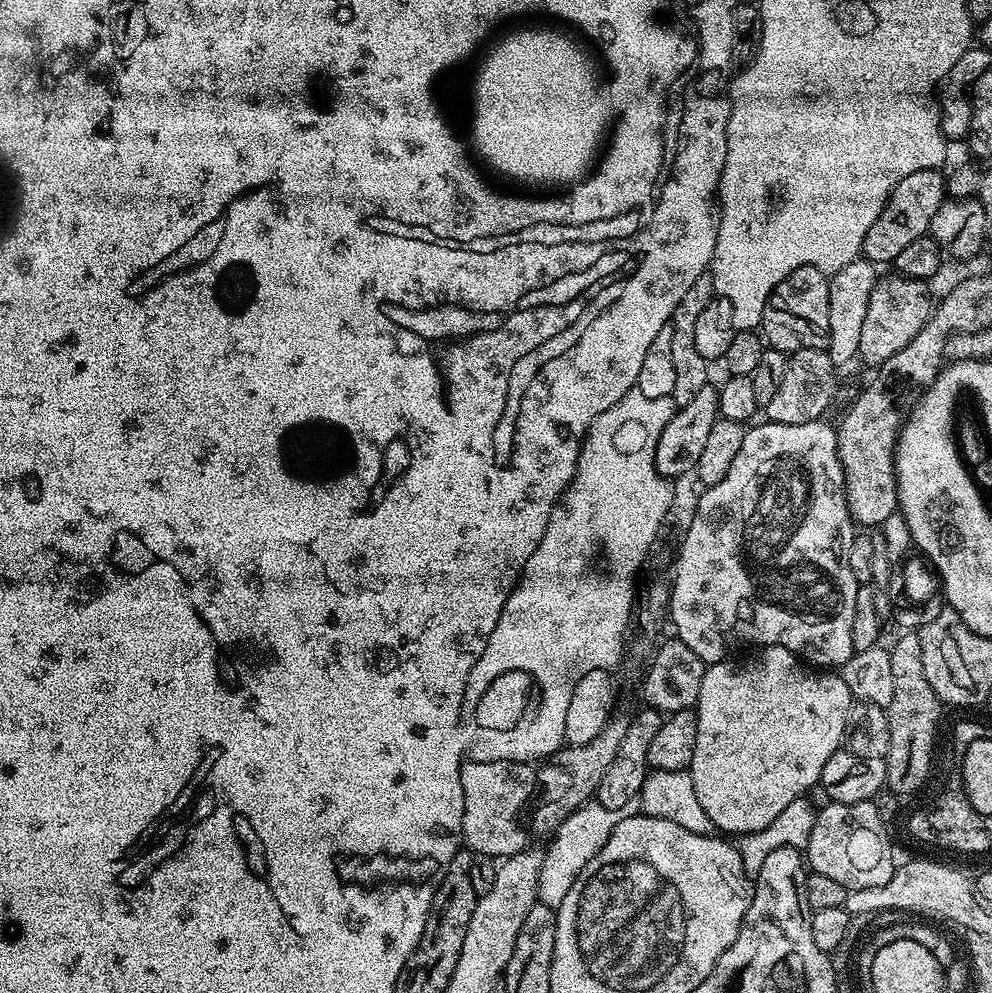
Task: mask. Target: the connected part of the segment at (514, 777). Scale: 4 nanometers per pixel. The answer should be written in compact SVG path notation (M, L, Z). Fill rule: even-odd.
M468 760L461 765L460 777L463 790L463 826L461 837L473 853L495 860L507 858L523 851L527 845L526 834L519 820L519 813L535 793L535 767L530 763L478 762Z

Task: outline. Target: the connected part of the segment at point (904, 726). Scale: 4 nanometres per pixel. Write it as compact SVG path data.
M904 630L899 634L901 636L890 644L894 698L890 698L890 706L886 710L890 726L890 746L883 757L888 767L887 791L903 798L918 791L932 772L932 751L936 748L936 723L940 720L942 701L934 694L930 682L926 682L919 635L912 630Z

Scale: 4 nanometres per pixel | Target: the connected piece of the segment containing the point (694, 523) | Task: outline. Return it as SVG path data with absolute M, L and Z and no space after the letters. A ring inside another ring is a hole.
M823 419L811 420L810 422L802 422L801 424L774 424L771 422L763 422L757 428L749 427L745 431L742 438L742 450L738 450L734 462L730 462L730 470L726 470L726 478L722 478L722 482L718 482L713 488L704 488L701 491L700 501L696 504L696 513L692 516L692 521L688 524L688 529L684 532L684 541L680 544L680 553L676 556L676 573L670 579L670 620L672 616L672 624L676 627L674 632L675 639L686 642L686 646L690 646L690 650L694 650L694 654L698 654L698 658L702 658L705 665L717 664L719 660L725 659L729 655L728 647L735 640L745 640L748 644L760 644L756 646L767 646L777 644L786 650L790 650L795 656L803 658L809 665L812 666L839 666L845 664L852 657L854 651L852 646L851 631L854 625L855 616L855 594L858 587L858 581L850 568L850 554L848 551L851 548L851 542L854 537L854 521L851 514L848 513L848 503L846 502L846 494L844 493L844 467L840 465L838 458L838 450L836 449L836 428L833 425L824 424Z

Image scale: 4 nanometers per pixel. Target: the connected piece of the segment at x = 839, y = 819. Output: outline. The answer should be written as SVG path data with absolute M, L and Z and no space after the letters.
M873 801L853 804L830 803L817 811L806 849L806 864L818 874L826 874L833 882L846 886L849 892L870 890L870 886L886 886L896 873L897 861L892 861L892 844L888 841L886 822Z

